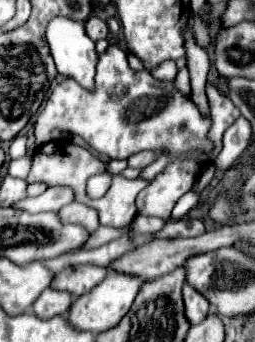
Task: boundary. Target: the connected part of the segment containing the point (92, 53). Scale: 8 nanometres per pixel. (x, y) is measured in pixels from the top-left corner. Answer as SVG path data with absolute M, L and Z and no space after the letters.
M55 17L47 27L47 41L51 47L51 57L55 59L57 71L63 77L75 79L81 87L87 91L95 91L95 65L97 65L97 53L102 54L109 46L107 40L91 43L91 39L85 33L85 25L79 21L71 21L67 17Z

